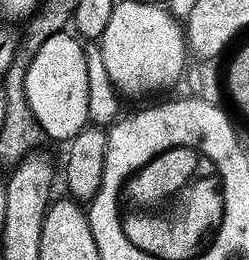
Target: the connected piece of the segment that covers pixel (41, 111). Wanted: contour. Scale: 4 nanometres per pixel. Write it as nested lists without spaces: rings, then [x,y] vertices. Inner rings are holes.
[[[61,32],[50,36],[42,48],[34,56],[30,68],[26,72],[26,100],[34,112],[36,122],[41,131],[52,138],[57,138],[60,144],[67,143],[78,131],[89,125],[88,97],[86,96],[86,56],[81,39],[72,32]]]

